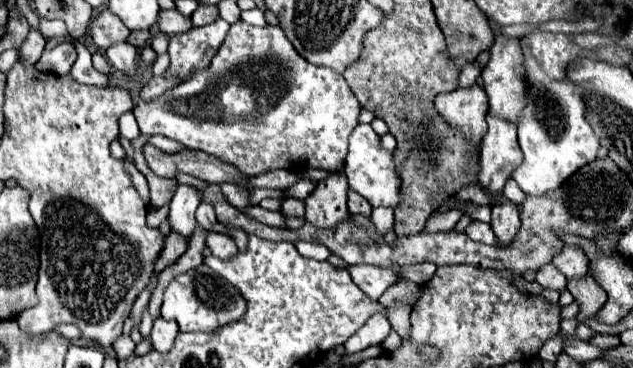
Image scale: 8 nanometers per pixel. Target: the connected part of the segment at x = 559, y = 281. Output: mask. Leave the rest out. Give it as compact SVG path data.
M551 263L541 267L537 271L537 279L535 279L543 289L555 289L555 291L565 291L565 285L567 285L567 279L565 275L561 275Z

